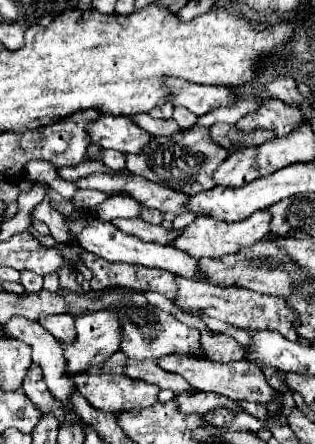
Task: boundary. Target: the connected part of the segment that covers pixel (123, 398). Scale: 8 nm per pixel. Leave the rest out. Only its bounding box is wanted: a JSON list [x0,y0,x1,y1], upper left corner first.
[74,375,160,413]

